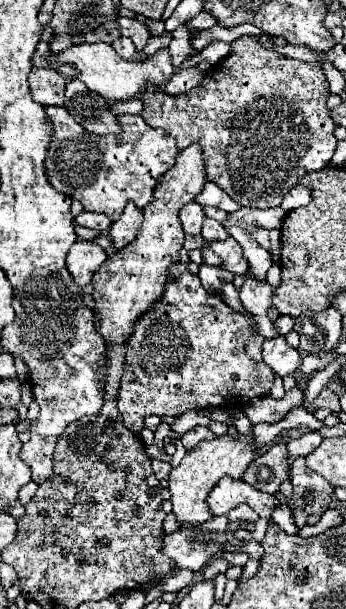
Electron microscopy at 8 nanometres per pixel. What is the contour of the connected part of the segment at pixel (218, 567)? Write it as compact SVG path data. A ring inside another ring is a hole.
M215 556L215 560L211 560L211 564L203 570L205 572L205 580L215 580L219 574L225 574L227 568L229 568L229 564L221 556Z

